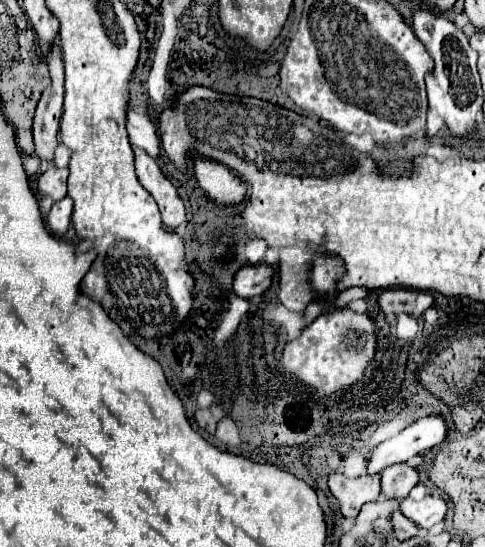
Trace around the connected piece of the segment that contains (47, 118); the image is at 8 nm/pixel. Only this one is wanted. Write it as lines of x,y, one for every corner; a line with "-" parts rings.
58,43
52,45
46,57
52,85
42,93
34,117
34,143
36,157
54,159
54,149
58,147
58,129
62,117
62,99
64,99
64,61

